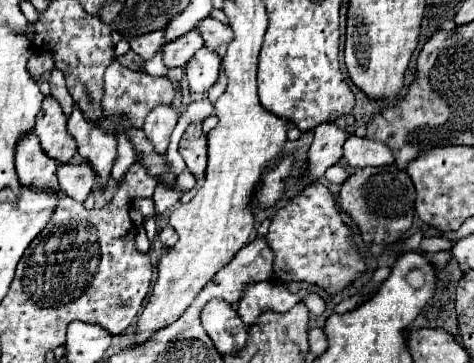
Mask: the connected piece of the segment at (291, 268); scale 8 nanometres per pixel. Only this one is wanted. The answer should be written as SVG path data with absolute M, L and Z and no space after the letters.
M321 182L309 184L273 216L267 232L267 244L275 252L273 282L279 284L303 280L307 284L317 284L327 294L337 294L365 270L365 262L359 258L355 244L351 242L351 232L343 224L339 208L327 186Z

